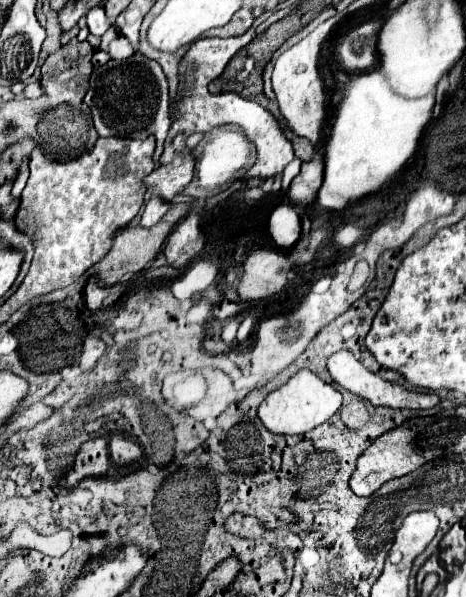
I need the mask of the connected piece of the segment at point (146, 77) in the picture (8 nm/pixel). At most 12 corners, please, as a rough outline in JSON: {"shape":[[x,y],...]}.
{"shape":[[139,53],[91,73],[83,103],[99,137],[169,131],[161,65]]}

